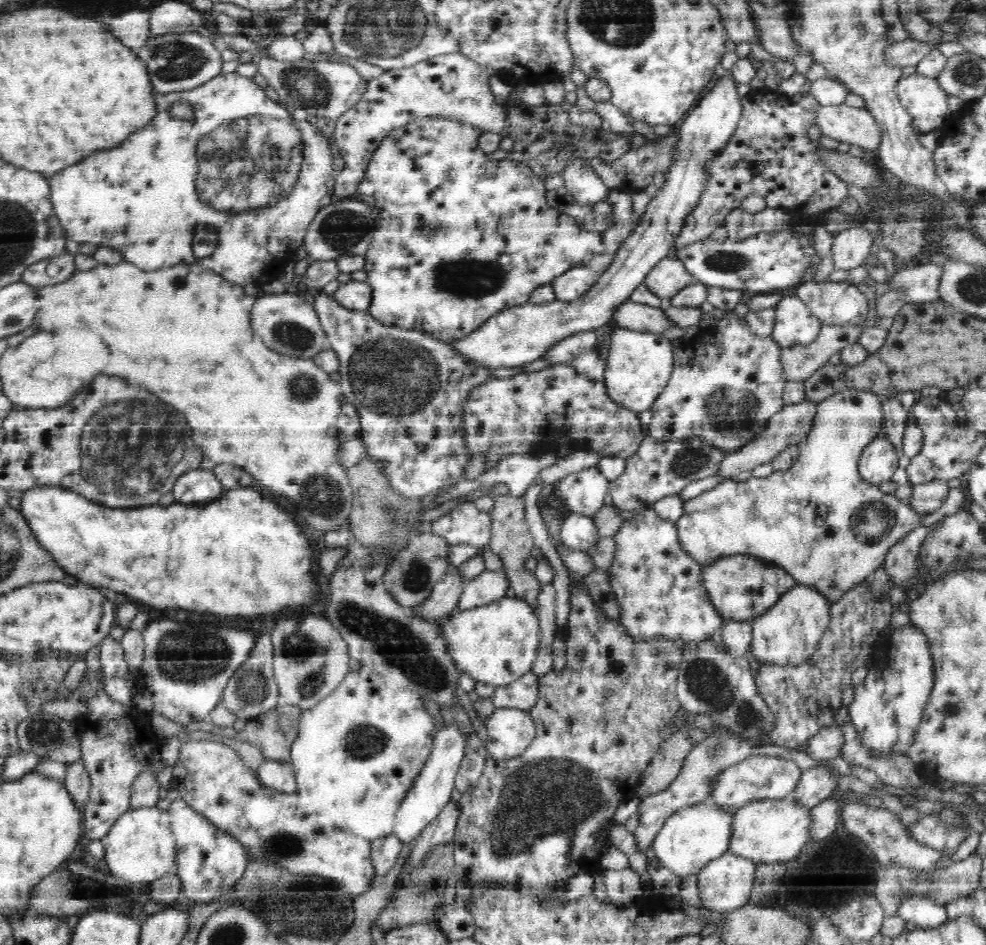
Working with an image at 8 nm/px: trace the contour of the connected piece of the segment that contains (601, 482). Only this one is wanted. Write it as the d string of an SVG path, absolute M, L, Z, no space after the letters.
M584 468L557 480L546 490L564 501L571 513L592 517L609 497L609 481L595 468Z

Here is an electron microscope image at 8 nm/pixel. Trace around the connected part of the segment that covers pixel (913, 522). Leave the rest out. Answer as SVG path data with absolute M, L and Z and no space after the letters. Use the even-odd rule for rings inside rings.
M846 389L832 396L825 398L822 402L817 403L816 412L814 413L813 421L811 422L811 429L807 432L803 438L803 441L799 445L799 456L794 462L792 468L788 468L786 472L772 472L770 476L766 478L750 478L746 482L736 482L733 479L726 479L720 484L716 484L714 488L710 488L707 492L702 492L700 496L692 498L683 504L684 514L675 523L678 539L680 539L680 546L684 547L684 551L692 557L692 560L696 560L701 567L706 567L708 563L710 565L715 562L716 559L724 559L730 555L752 555L757 559L762 559L769 564L776 564L776 566L783 568L789 575L792 575L795 582L800 584L801 587L814 588L821 596L828 600L830 604L836 603L836 600L842 600L844 596L852 590L852 588L859 587L864 578L868 578L878 566L882 566L884 558L889 548L892 548L902 536L907 535L910 531L916 528L924 528L924 520L928 520L927 514L932 513L920 513L916 512L915 508L912 508L910 504L898 500L896 496L892 494L884 494L880 490L878 485L869 484L860 477L859 472L859 458L864 451L864 448L868 447L868 444L872 442L880 432L884 420L884 411L882 411L882 403L880 403L881 397L873 392L866 392L856 389Z

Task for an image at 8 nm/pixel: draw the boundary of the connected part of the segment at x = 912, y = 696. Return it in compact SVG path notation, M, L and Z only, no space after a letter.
M912 622L896 629L890 635L888 652L868 669L865 679L854 690L853 702L849 704L849 716L860 744L873 758L906 755L910 751L933 684L934 660L924 633L916 630Z

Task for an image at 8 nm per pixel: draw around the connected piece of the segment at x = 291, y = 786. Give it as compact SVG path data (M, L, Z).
M264 759L255 774L264 787L286 794L296 792L295 772L291 762Z

